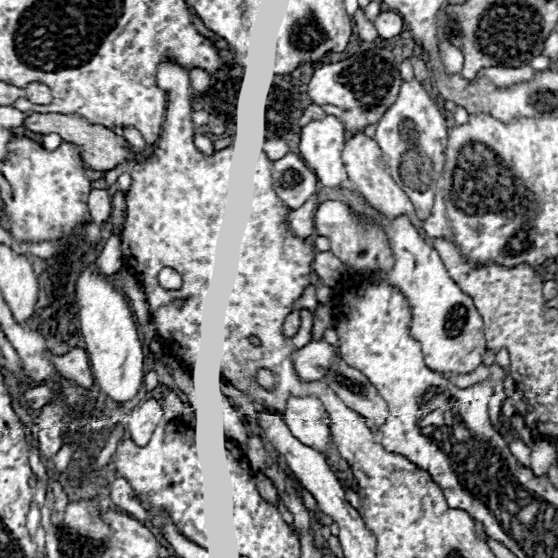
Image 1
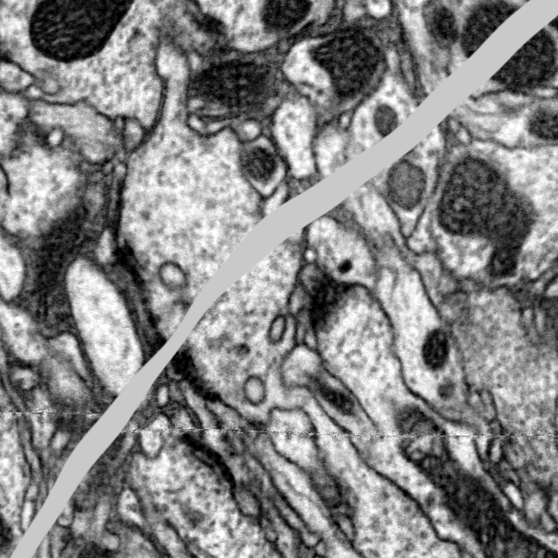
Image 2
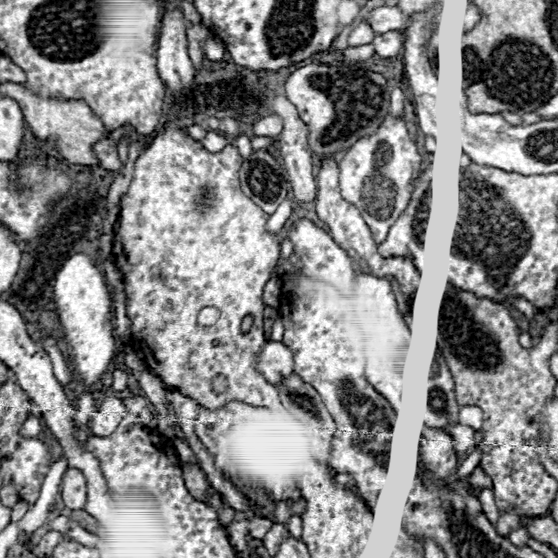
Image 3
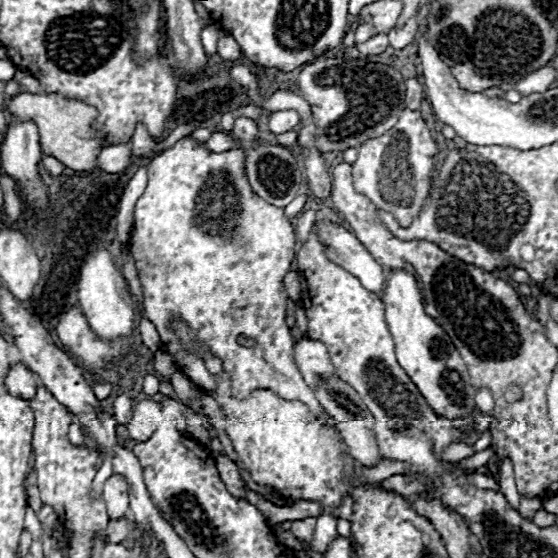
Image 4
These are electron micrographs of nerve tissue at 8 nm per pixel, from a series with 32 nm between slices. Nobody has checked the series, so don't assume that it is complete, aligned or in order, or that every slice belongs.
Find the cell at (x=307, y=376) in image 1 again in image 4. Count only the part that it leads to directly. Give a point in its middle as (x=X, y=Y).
(x=311, y=357)

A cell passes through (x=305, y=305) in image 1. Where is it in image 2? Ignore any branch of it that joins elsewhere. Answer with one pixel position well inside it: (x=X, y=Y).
(x=295, y=306)

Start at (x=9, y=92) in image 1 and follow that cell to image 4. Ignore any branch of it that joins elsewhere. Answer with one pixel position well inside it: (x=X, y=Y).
(x=29, y=85)

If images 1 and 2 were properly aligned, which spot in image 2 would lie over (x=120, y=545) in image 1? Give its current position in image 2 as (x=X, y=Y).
(x=124, y=556)

